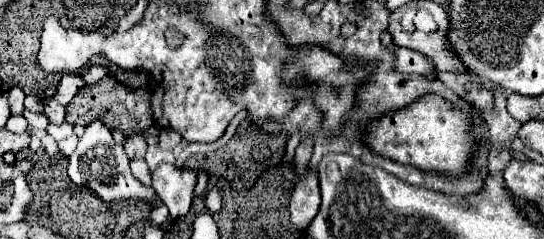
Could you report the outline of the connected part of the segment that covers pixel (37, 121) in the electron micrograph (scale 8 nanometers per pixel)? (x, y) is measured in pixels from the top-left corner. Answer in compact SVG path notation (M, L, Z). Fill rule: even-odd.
M26 108L24 109L23 116L25 116L29 126L35 128L35 130L47 130L49 126L49 118L45 114L35 114L35 112L29 112Z

